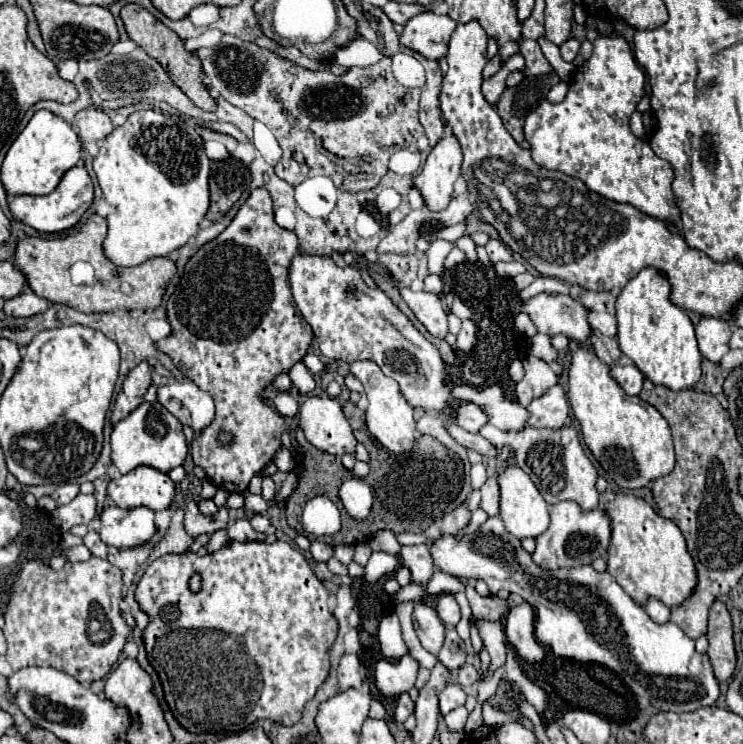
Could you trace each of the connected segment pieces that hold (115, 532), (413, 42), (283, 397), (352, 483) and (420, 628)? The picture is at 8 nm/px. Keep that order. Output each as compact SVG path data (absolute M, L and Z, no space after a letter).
M106 507L100 515L100 537L106 545L128 549L156 533L154 513L148 507Z
M432 11L418 13L412 17L402 33L400 33L400 43L426 59L440 59L448 51L448 41L450 35L456 29L456 21L452 21L448 15L436 15Z
M278 393L278 399L274 399L276 409L280 411L280 415L288 417L288 415L296 415L296 401L292 397L288 397L288 393Z
M352 477L348 481L342 483L340 487L340 499L344 509L348 511L350 517L354 519L366 519L370 509L372 509L372 489L368 487L368 483L364 483L358 477Z
M416 601L412 617L414 617L414 629L418 633L422 647L426 651L430 651L432 655L438 655L438 651L444 643L444 625L442 625L440 617L436 615L436 611L428 603Z

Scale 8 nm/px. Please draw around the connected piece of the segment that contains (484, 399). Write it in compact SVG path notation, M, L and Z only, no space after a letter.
M453 384L451 387L451 397L457 399L472 399L478 403L492 425L504 431L522 431L526 427L528 411L518 405L516 401L508 401L504 397L504 391L500 385L492 385L486 389L477 389L467 384Z

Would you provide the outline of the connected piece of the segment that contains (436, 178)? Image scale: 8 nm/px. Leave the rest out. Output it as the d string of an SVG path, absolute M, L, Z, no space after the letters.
M452 135L442 137L430 151L422 173L414 177L414 187L430 211L442 211L450 203L454 181L460 177L460 163L460 143Z

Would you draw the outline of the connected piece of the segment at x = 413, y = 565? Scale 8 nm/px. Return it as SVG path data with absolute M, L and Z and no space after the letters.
M428 545L402 547L400 561L412 571L412 583L426 585L434 575L434 561L432 561Z

